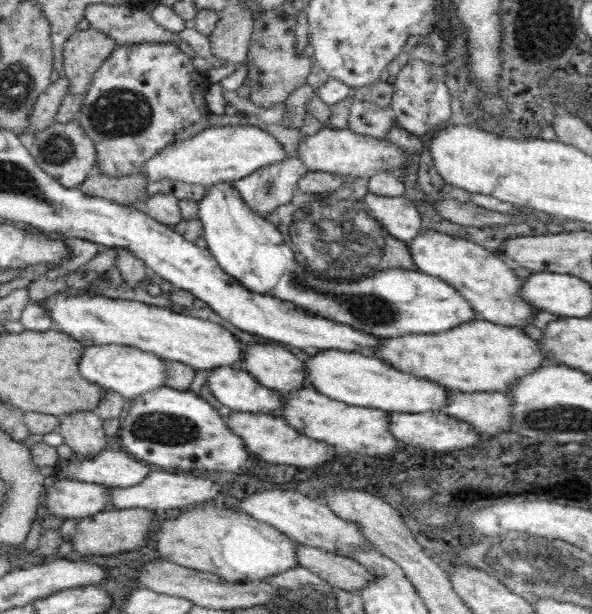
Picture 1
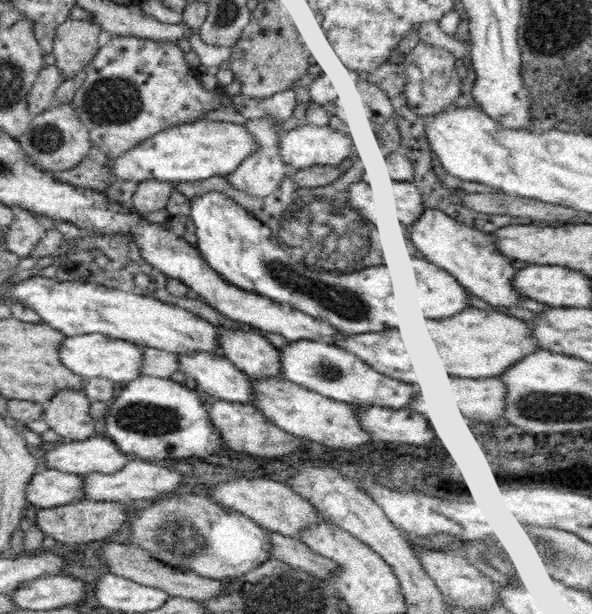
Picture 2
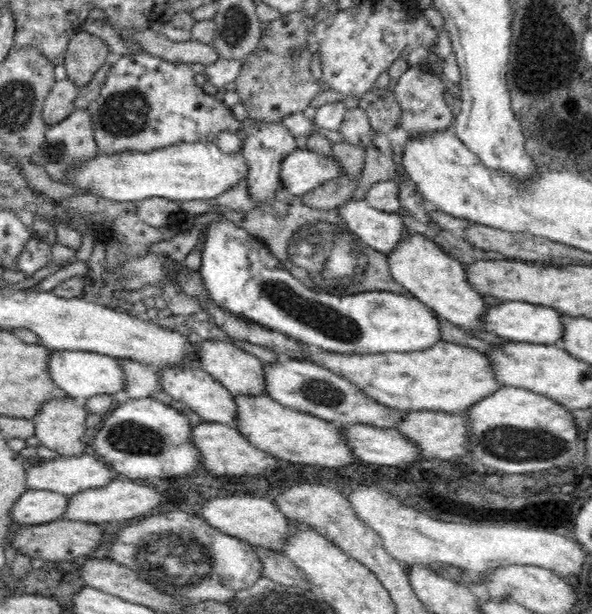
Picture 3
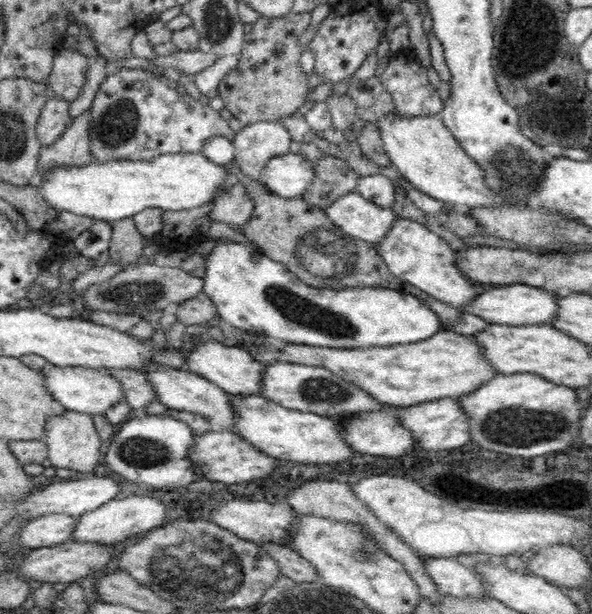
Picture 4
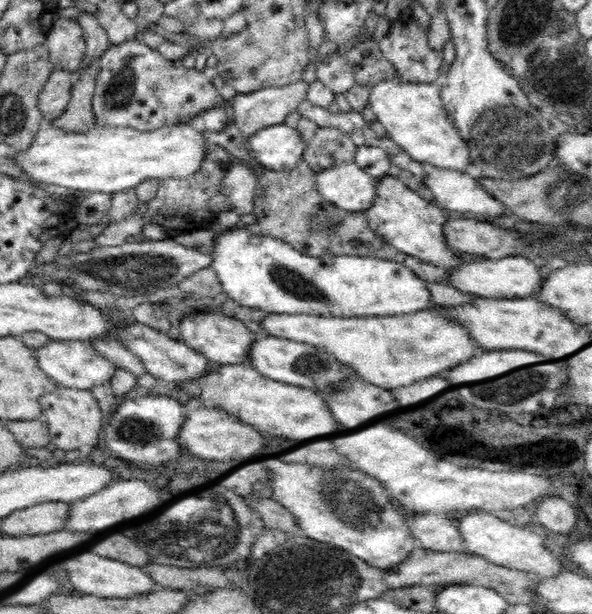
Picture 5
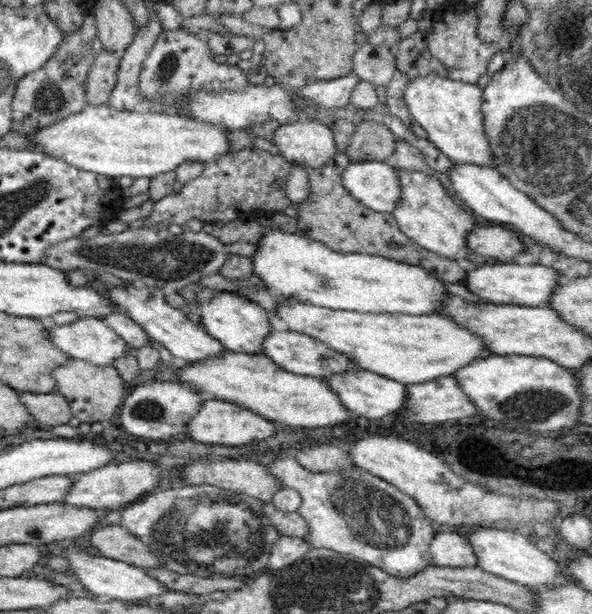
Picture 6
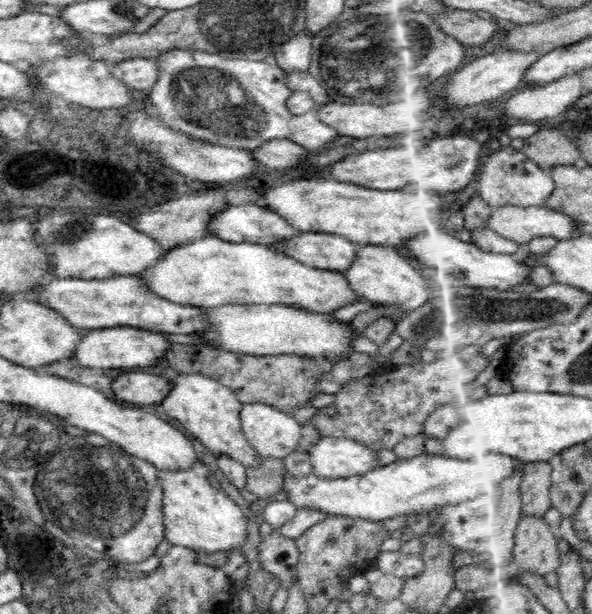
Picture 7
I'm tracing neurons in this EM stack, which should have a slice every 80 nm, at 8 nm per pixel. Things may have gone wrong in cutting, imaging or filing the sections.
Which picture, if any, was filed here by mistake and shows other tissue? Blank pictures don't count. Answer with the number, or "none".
none

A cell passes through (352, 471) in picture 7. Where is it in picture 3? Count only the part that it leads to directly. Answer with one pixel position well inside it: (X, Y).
(304, 171)

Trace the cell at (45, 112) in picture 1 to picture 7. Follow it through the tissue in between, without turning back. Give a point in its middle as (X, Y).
(535, 500)

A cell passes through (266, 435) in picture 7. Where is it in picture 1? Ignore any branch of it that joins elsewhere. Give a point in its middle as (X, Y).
(399, 214)

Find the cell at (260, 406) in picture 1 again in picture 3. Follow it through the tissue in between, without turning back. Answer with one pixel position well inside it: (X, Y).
(193, 386)

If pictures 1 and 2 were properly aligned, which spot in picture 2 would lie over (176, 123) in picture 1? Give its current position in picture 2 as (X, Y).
(165, 116)

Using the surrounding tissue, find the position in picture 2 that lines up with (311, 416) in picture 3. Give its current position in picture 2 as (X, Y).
(313, 392)

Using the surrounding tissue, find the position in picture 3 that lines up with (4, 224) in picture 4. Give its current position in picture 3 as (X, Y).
(8, 198)

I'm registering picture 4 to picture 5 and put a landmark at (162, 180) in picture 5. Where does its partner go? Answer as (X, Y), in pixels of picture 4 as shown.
(164, 206)

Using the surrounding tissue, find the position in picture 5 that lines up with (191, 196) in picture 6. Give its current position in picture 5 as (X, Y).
(157, 208)

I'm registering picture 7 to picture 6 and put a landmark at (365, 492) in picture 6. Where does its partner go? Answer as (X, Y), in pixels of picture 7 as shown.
(223, 122)

